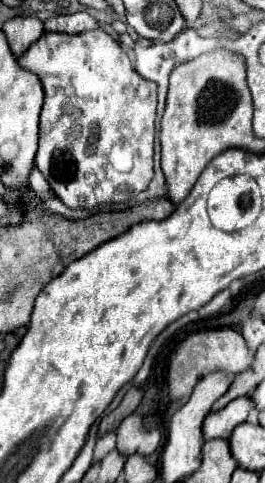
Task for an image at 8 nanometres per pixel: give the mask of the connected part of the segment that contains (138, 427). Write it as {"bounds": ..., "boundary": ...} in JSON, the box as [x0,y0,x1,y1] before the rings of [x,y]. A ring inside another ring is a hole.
{"bounds":[117,414,161,456],"boundary":[[[131,414],[127,416],[119,428],[117,428],[117,450],[125,456],[141,454],[141,456],[151,456],[161,440],[161,430],[157,426],[145,428],[141,416]]]}

